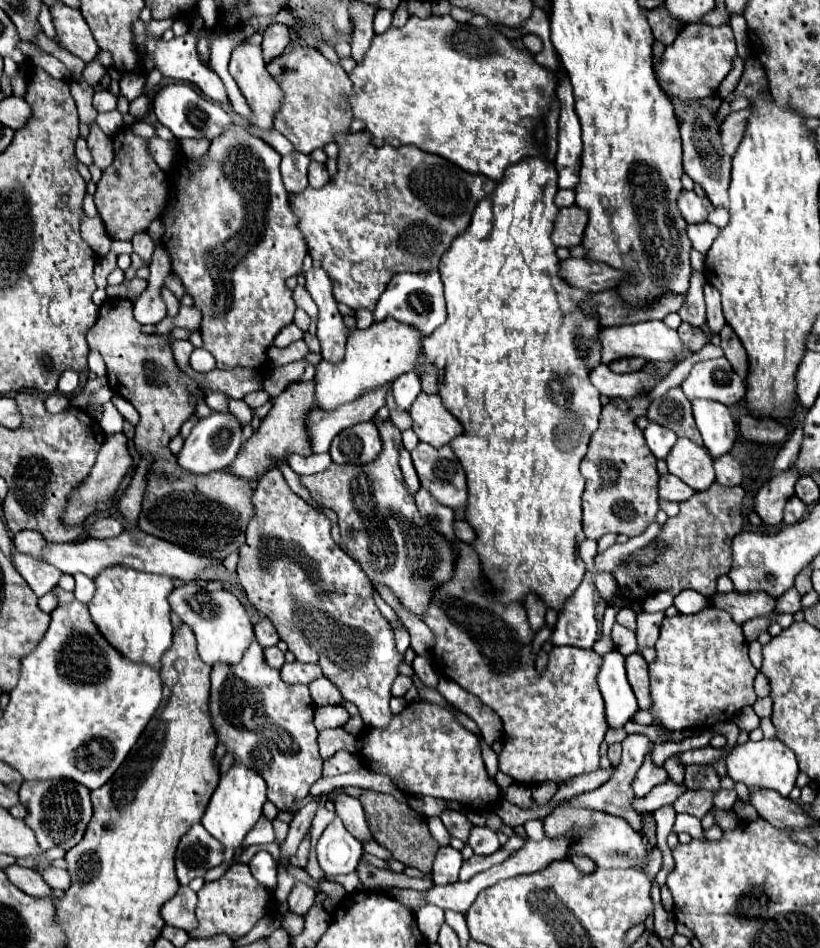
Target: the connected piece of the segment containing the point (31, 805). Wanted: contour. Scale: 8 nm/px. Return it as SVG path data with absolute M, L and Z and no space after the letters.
M22 782L20 802L28 810L28 816L24 818L26 824L36 832L40 846L46 850L54 846L70 850L72 846L76 846L82 840L84 830L92 818L90 792L84 786L78 786L76 782Z

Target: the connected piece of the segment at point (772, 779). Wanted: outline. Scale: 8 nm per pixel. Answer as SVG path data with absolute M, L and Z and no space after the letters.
M778 738L760 740L760 742L748 740L746 744L734 746L726 758L726 766L728 766L728 776L734 782L744 782L748 788L754 788L754 786L770 788L770 790L780 792L782 796L790 794L798 776L798 762L796 762L794 752Z

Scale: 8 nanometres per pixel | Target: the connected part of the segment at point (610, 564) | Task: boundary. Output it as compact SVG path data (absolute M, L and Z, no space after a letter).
M654 522L654 526L650 526L650 530L646 530L646 534L642 534L638 538L632 538L622 546L618 546L618 544L610 546L606 552L596 556L596 570L610 572L618 564L618 558L622 558L622 554L628 554L630 550L638 550L638 546L646 546L646 542L654 540L660 534L660 530L662 530L662 524Z

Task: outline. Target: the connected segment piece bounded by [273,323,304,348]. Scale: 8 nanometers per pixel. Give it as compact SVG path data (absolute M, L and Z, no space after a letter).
M294 323L284 327L276 336L273 345L278 348L285 348L293 341L303 339L304 332L300 330Z

